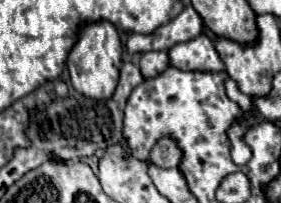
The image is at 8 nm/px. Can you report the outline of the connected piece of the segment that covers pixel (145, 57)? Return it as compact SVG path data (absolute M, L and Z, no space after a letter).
M149 51L149 53L143 53L141 55L139 69L141 69L141 73L143 73L145 79L157 77L167 67L169 67L169 55L165 51Z

